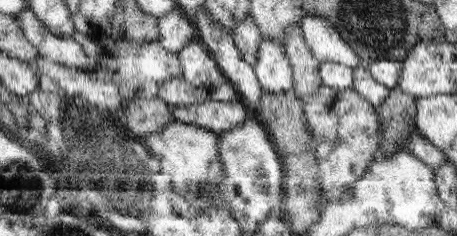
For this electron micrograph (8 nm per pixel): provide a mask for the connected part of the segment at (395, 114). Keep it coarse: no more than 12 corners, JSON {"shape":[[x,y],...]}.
{"shape":[[396,86],[376,107],[381,156],[407,149],[417,97]]}

